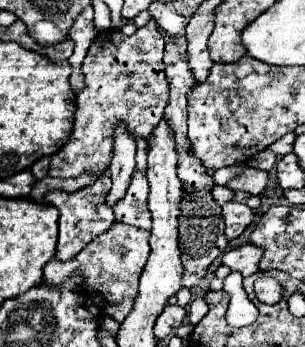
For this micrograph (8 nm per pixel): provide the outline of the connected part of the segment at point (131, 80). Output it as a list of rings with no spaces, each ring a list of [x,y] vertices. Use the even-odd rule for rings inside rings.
[[[148,22],[146,26],[138,28],[134,36],[126,36],[120,30],[104,30],[96,36],[92,42],[84,62],[82,72],[86,78],[86,88],[76,94],[76,116],[74,116],[74,128],[68,138],[68,144],[62,146],[60,152],[56,152],[50,160],[50,176],[56,178],[74,178],[80,174],[102,174],[108,176],[108,166],[112,160],[112,142],[114,142],[114,130],[118,124],[124,124],[126,130],[134,138],[142,138],[144,142],[150,142],[154,126],[162,120],[164,108],[168,104],[168,78],[164,74],[164,36],[160,34],[160,28],[156,22]]]

